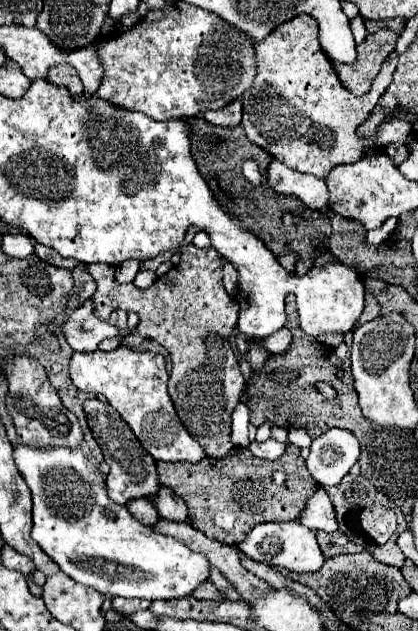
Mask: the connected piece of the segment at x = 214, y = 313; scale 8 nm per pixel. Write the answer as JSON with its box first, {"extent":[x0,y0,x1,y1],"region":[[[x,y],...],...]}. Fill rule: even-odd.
{"extent":[91,244,245,458],"region":[[[183,244],[181,262],[177,266],[173,266],[165,276],[157,278],[155,284],[145,292],[139,292],[133,284],[117,284],[113,278],[111,266],[91,264],[91,266],[97,266],[97,274],[93,274],[95,282],[97,282],[97,290],[91,296],[95,312],[97,310],[111,312],[115,308],[123,308],[127,312],[139,314],[137,330],[133,334],[127,335],[122,344],[139,346],[145,339],[157,340],[171,354],[173,370],[171,370],[171,378],[169,378],[169,396],[175,404],[177,416],[181,418],[183,426],[203,446],[203,450],[209,458],[223,458],[233,448],[231,414],[233,414],[235,406],[239,404],[239,398],[241,398],[241,392],[245,386],[245,378],[239,370],[233,348],[229,344],[229,332],[237,324],[239,310],[237,310],[237,302],[231,300],[231,296],[223,288],[223,280],[221,280],[223,262],[225,262],[225,258],[221,254],[217,254],[215,248],[201,250],[201,248],[195,248],[193,244]]]}

